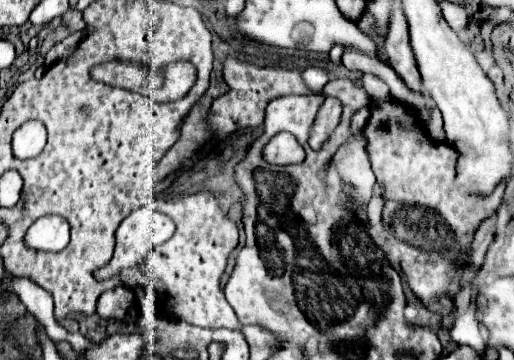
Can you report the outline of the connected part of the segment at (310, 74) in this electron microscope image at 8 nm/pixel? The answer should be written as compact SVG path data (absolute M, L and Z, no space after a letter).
M312 66L312 68L304 70L302 76L304 76L304 82L306 82L314 92L320 92L320 90L324 88L324 84L328 82L328 72L326 72L324 68L320 68L320 66Z

